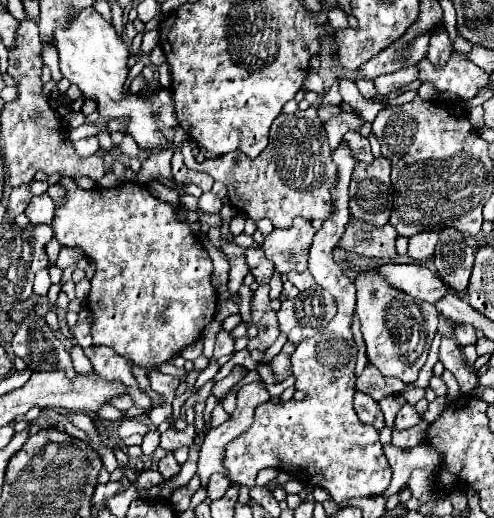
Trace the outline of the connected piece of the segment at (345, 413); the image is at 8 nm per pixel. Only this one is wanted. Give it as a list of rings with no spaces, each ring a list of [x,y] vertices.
[[[340,144],[332,158],[338,166],[338,184],[332,190],[334,214],[316,232],[308,270],[316,284],[326,288],[338,304],[334,320],[320,330],[316,336],[302,340],[292,354],[292,374],[296,377],[295,388],[304,390],[308,396],[301,401],[293,399],[274,404],[270,401],[255,409],[252,426],[234,438],[224,450],[224,468],[228,478],[238,484],[254,486],[256,474],[264,468],[278,468],[308,486],[324,488],[334,502],[344,502],[350,498],[362,498],[386,492],[392,470],[382,452],[380,436],[374,426],[366,426],[358,420],[354,412],[354,366],[358,356],[358,346],[352,338],[352,316],[356,306],[354,282],[344,276],[342,268],[332,260],[332,250],[336,248],[344,226],[350,220],[348,212],[348,182],[356,160],[346,144]]]

